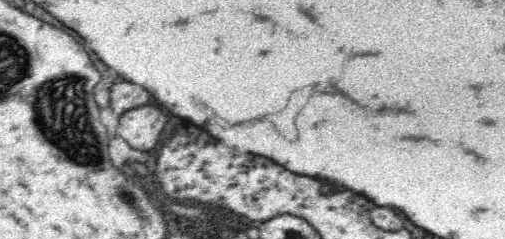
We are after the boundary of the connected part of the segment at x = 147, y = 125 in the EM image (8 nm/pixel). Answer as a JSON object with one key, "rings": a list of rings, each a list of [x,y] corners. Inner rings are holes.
{"rings":[[[150,105],[139,106],[119,116],[119,124],[114,131],[134,150],[149,152],[155,148],[161,137],[167,117]]]}

